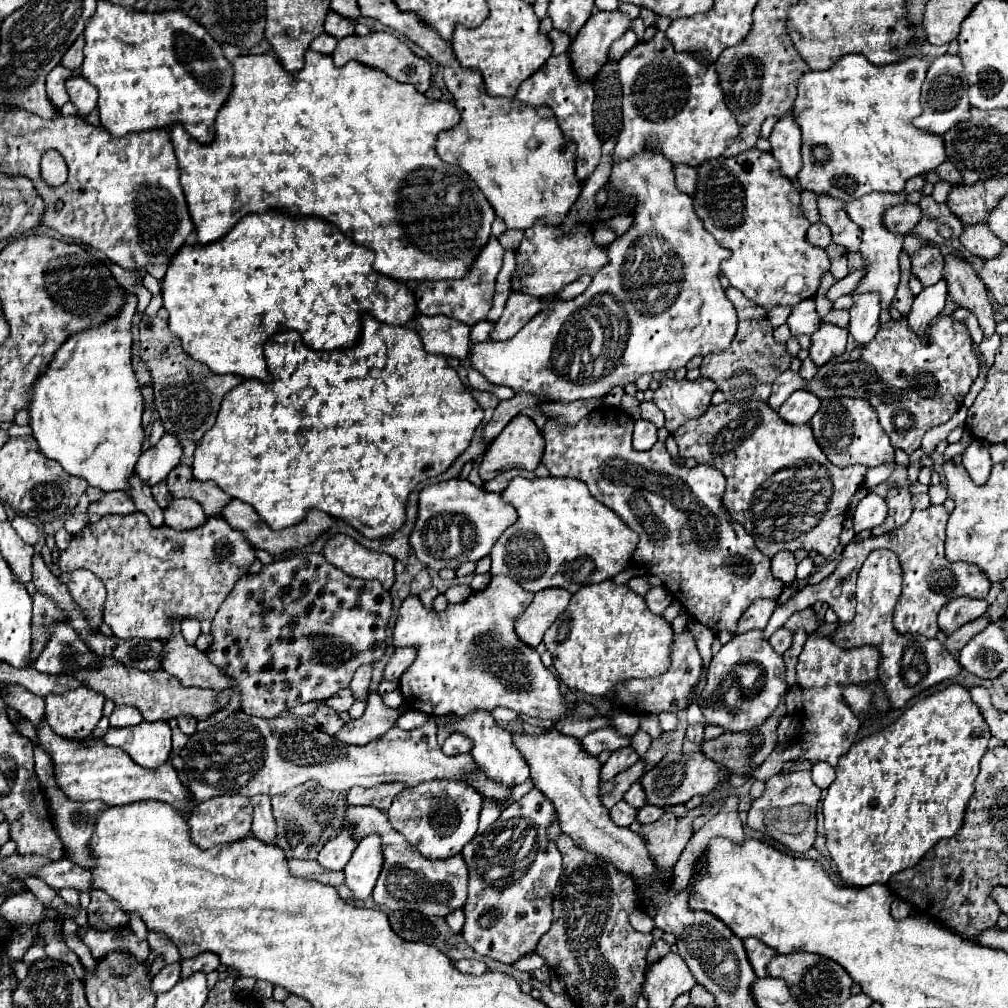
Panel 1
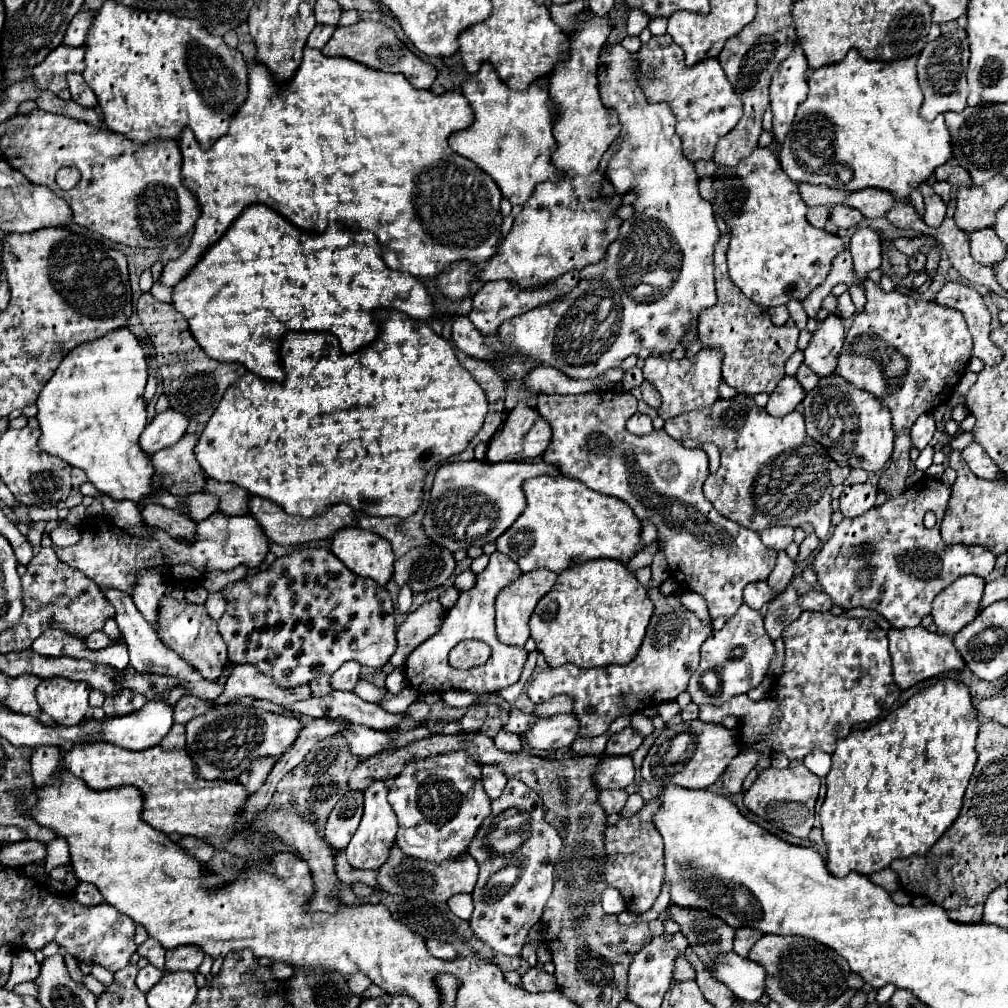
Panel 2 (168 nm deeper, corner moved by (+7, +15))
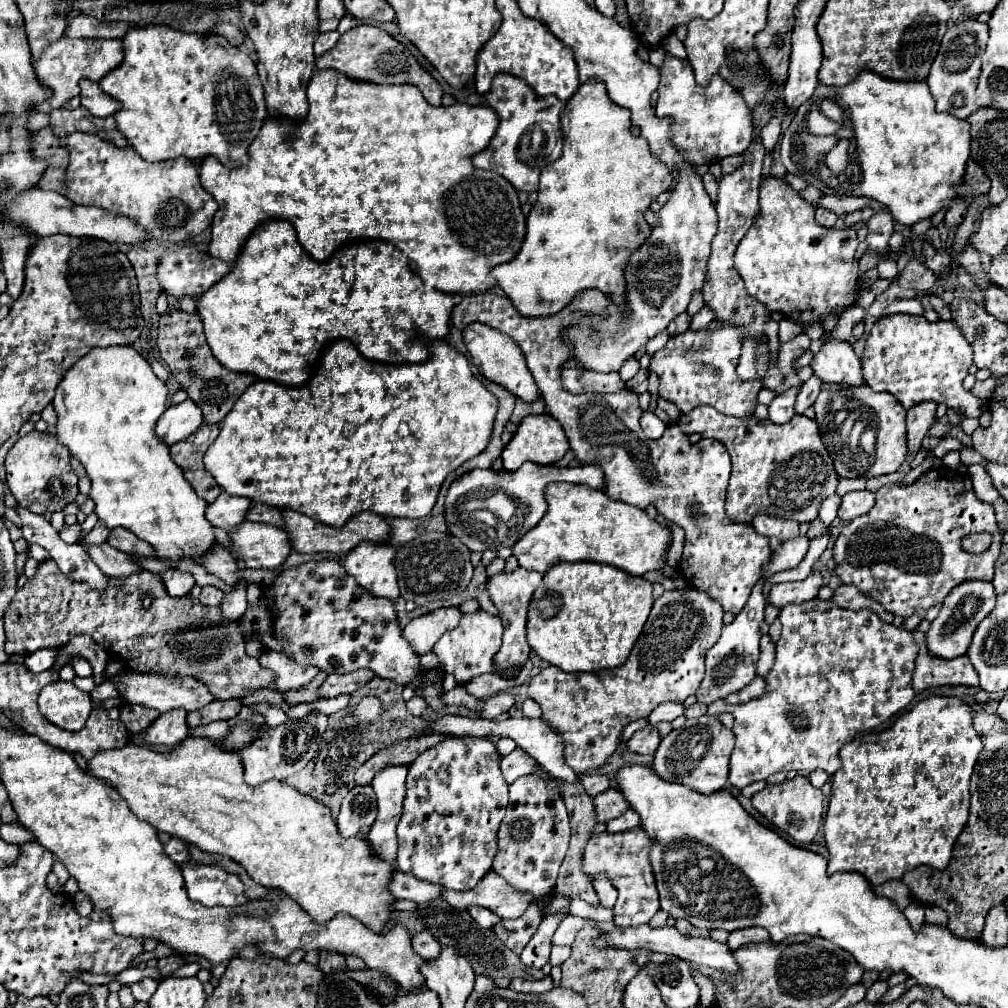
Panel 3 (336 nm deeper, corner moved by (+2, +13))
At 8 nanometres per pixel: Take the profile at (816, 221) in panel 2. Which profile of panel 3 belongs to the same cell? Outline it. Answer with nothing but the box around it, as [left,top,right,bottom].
[816,206,838,228]

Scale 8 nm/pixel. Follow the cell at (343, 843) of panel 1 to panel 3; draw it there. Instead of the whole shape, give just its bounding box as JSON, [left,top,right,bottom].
[336,786,376,838]

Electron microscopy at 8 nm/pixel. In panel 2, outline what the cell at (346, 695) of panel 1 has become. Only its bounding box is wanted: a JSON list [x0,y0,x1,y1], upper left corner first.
[309,676,333,696]

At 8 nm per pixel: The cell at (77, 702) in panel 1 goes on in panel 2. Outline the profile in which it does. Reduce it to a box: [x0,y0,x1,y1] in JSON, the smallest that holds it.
[35,678,91,726]

